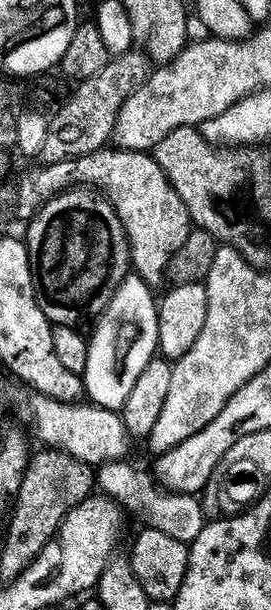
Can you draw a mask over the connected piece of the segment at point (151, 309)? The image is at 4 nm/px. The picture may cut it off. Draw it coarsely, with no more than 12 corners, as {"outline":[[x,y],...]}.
{"outline":[[126,278],[96,321],[83,377],[124,409],[158,355],[154,289]]}

